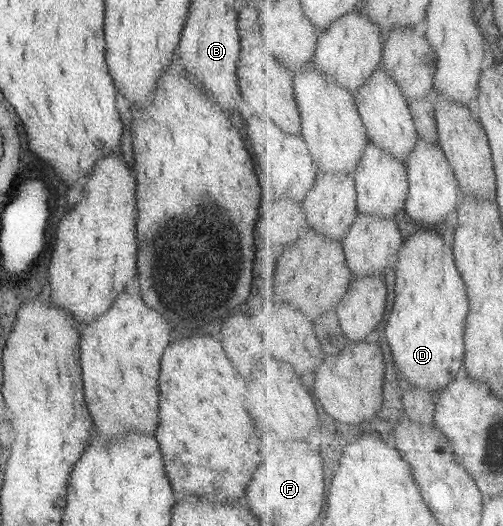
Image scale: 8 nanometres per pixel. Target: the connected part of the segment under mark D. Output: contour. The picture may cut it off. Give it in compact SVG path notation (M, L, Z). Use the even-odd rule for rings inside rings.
M440 227L422 228L403 244L396 261L397 286L392 314L388 319L387 335L395 352L401 379L405 385L448 391L465 370L467 355L467 323L471 315L471 298L467 282L457 265L455 247L447 245L445 231Z

